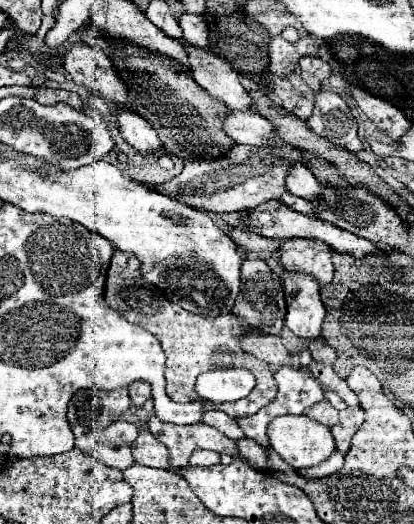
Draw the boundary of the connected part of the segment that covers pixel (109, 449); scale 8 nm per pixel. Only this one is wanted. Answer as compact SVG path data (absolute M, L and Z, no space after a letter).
M117 420L117 424L107 428L83 428L79 424L71 424L71 432L77 448L93 454L119 472L135 462L131 456L131 444L137 438L135 424L125 424L125 420Z

